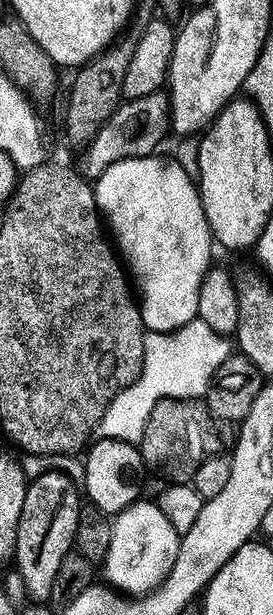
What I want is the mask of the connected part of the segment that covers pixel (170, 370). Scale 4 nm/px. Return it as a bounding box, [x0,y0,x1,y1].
[96,319,232,438]

